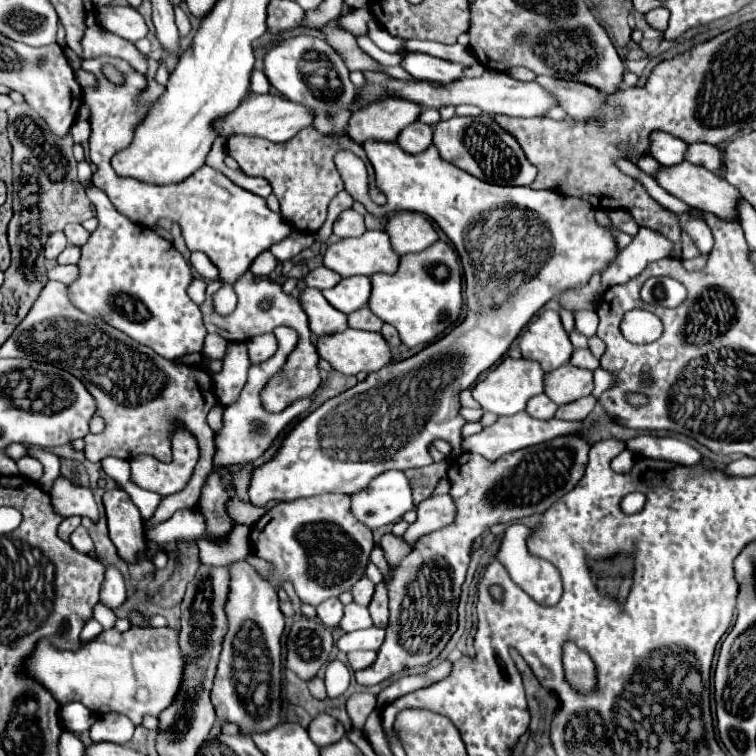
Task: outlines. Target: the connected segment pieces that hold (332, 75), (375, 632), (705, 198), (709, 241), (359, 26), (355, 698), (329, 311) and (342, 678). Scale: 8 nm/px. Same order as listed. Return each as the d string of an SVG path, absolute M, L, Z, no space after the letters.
M297 35L285 39L265 55L265 75L269 83L289 101L309 107L315 115L313 127L321 135L349 135L347 121L351 117L351 105L357 97L353 83L349 81L349 69L345 61L323 39L313 35Z
M369 627L369 629L345 633L345 635L337 641L337 647L339 647L339 651L343 651L343 653L357 651L357 649L373 649L373 651L377 651L377 649L381 647L381 643L383 643L383 637L385 637L385 629Z
M683 161L683 163L679 163L677 167L659 167L653 177L655 177L655 181L657 181L667 193L671 193L673 197L681 199L683 203L687 203L687 205L693 207L693 209L711 211L711 213L715 213L717 217L727 219L727 221L739 219L739 215L737 215L737 201L739 201L739 197L741 197L739 191L737 191L733 185L729 185L725 179L721 179L721 177L717 177L715 173L707 171L705 167L699 167L699 165L693 165L693 163L689 163L689 161Z
M681 213L679 223L681 223L681 231L687 233L695 241L695 245L699 247L699 251L703 255L707 255L713 247L713 237L711 237L709 225L701 217L691 217L691 213Z
M355 9L343 17L339 17L339 29L345 29L349 33L353 33L355 37L359 37L361 33L367 35L367 23L373 19L373 15L369 9Z
M355 693L347 699L347 713L351 717L353 727L359 731L363 731L363 725L373 709L375 709L375 695L371 693Z
M319 289L301 291L299 303L307 311L311 333L331 335L347 329L347 315L331 307Z
M333 659L325 671L327 697L341 697L347 691L347 685L349 685L349 669L339 659Z

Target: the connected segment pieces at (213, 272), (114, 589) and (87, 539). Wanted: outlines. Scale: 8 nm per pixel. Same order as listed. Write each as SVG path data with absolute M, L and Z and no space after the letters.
M191 253L191 259L189 259L189 263L191 263L191 267L203 277L203 279L207 279L207 281L213 281L213 279L217 279L217 267L203 255L203 253Z
M107 565L105 569L105 579L101 583L101 601L115 609L119 607L127 597L127 589L123 583L123 575L119 573L119 569L115 565Z
M79 525L79 527L71 533L71 545L73 545L77 551L81 551L81 553L93 553L93 547L95 547L89 531L87 531L83 525Z

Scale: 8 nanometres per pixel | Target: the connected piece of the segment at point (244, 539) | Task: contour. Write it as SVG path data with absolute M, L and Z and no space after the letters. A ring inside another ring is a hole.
M239 525L233 529L229 539L225 541L199 541L199 563L201 565L225 565L245 559L251 551L249 543L249 527Z

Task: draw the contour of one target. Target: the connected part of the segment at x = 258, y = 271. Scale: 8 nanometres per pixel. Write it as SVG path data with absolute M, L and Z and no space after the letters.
M265 251L265 253L261 253L261 255L253 261L251 271L253 271L255 275L259 275L259 277L265 277L265 275L269 275L275 267L277 267L277 259L275 259L269 251Z

